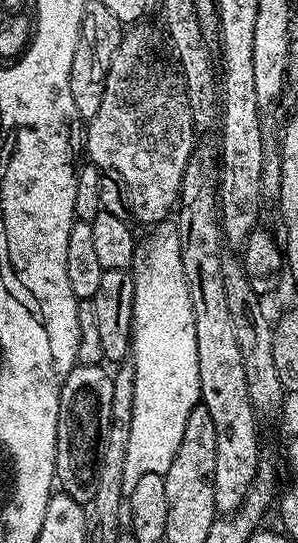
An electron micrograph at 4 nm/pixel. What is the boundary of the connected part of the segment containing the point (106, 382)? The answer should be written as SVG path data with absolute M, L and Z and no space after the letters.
M76 365L72 373L62 386L60 393L60 405L58 406L58 448L56 449L56 465L54 466L54 478L57 486L72 501L88 505L92 497L96 497L96 485L98 474L102 464L104 453L104 437L108 437L108 421L112 417L112 385L114 384L111 372L105 371L105 366L83 367Z

